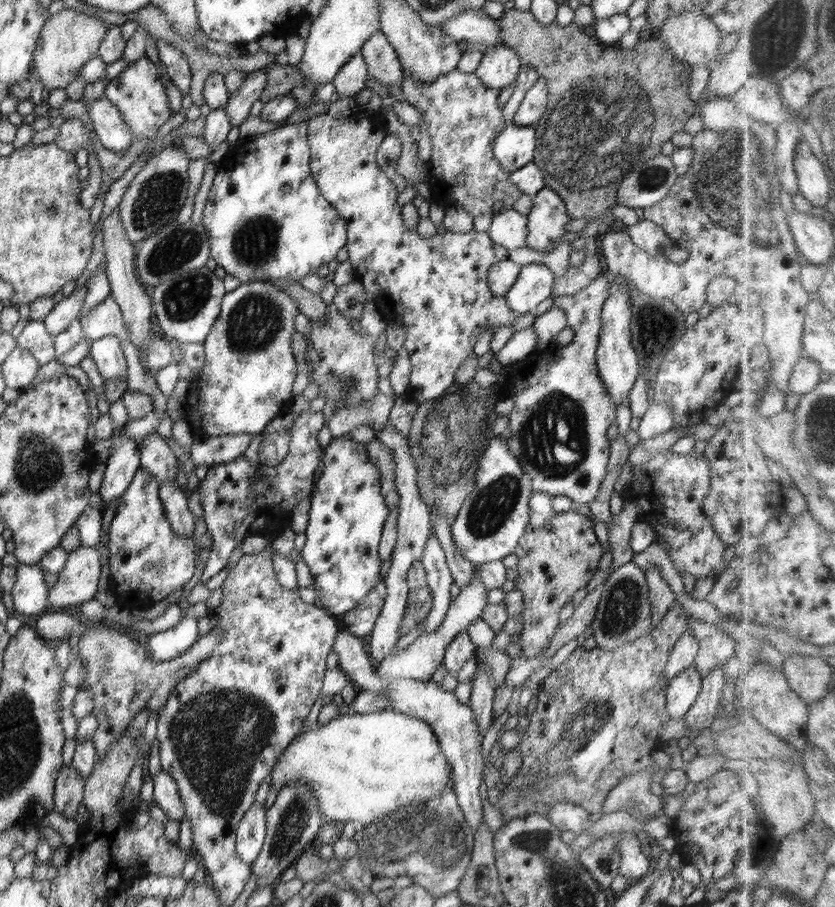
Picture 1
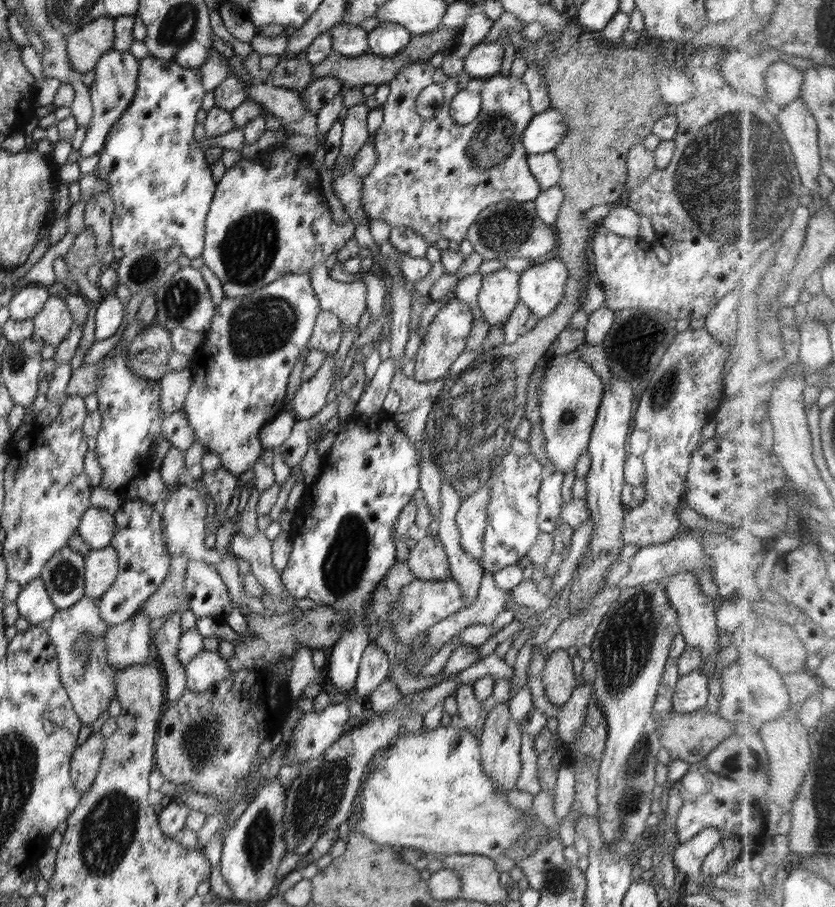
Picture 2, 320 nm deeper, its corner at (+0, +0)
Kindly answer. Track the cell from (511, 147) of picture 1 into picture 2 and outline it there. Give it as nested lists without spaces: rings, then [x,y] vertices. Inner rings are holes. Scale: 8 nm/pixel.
[[[550,108],[532,118],[522,133],[522,144],[527,155],[545,154],[554,151],[564,137],[566,137],[564,114],[560,110]]]

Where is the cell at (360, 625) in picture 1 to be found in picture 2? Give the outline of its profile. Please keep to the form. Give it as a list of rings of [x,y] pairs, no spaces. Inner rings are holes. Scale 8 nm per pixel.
[[[416,579],[410,585],[402,589],[400,597],[394,599],[390,605],[390,620],[392,629],[398,644],[412,646],[414,639],[436,625],[438,622],[450,617],[452,614],[464,608],[460,586],[452,579],[446,582],[436,582]]]

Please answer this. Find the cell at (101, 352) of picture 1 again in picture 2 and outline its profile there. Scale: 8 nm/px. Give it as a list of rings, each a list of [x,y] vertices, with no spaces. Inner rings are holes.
[[[115,293],[103,295],[95,310],[96,341],[106,340],[116,334],[116,330],[120,330],[122,318],[125,316],[124,304]]]

